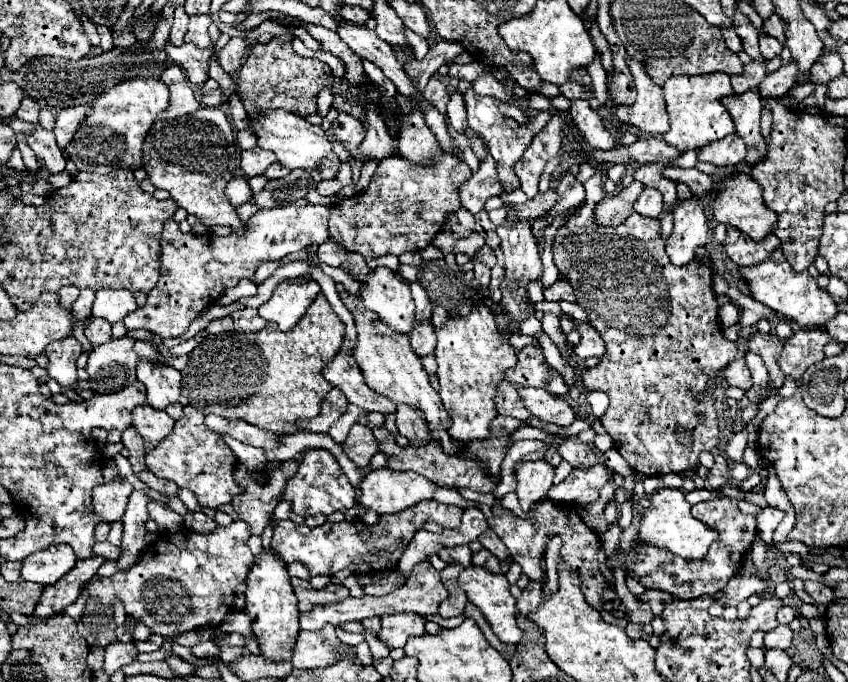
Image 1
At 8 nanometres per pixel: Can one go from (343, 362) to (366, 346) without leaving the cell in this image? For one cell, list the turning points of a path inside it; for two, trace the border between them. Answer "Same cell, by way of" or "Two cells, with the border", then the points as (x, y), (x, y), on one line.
Two cells, with the border (349, 311), (353, 315), (357, 331), (357, 341), (353, 348), (353, 356), (358, 362), (358, 367), (363, 371), (369, 388), (374, 390)

